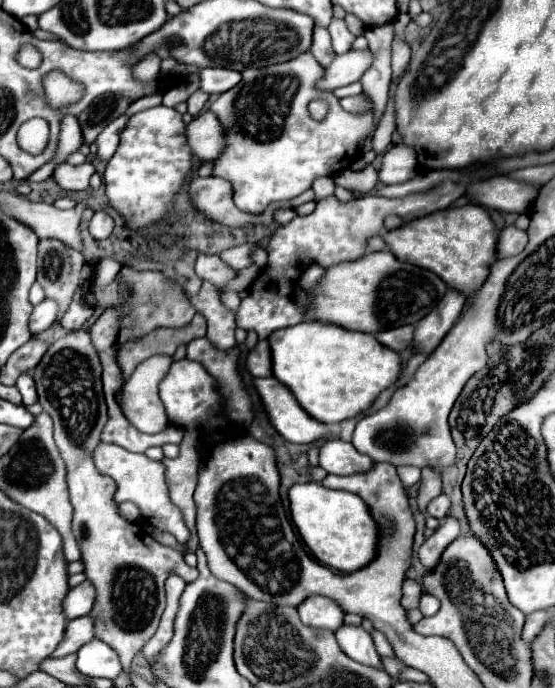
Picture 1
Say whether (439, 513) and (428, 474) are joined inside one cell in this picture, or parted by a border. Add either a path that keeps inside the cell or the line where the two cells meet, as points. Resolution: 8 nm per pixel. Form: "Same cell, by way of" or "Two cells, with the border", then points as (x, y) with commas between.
Two cells, with the border (425, 513), (427, 505), (435, 497), (438, 497), (442, 493)

